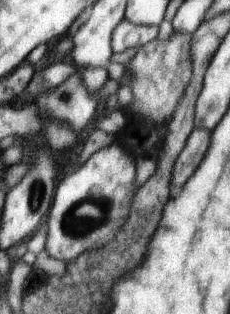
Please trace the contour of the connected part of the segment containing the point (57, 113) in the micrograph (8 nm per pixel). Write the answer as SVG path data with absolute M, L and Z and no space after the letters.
M78 68L65 82L39 98L43 114L51 116L57 122L69 123L78 133L95 124L95 119L102 110L99 108L101 97L106 98L117 90L112 79L99 93L90 93L81 84L81 71L82 68Z

